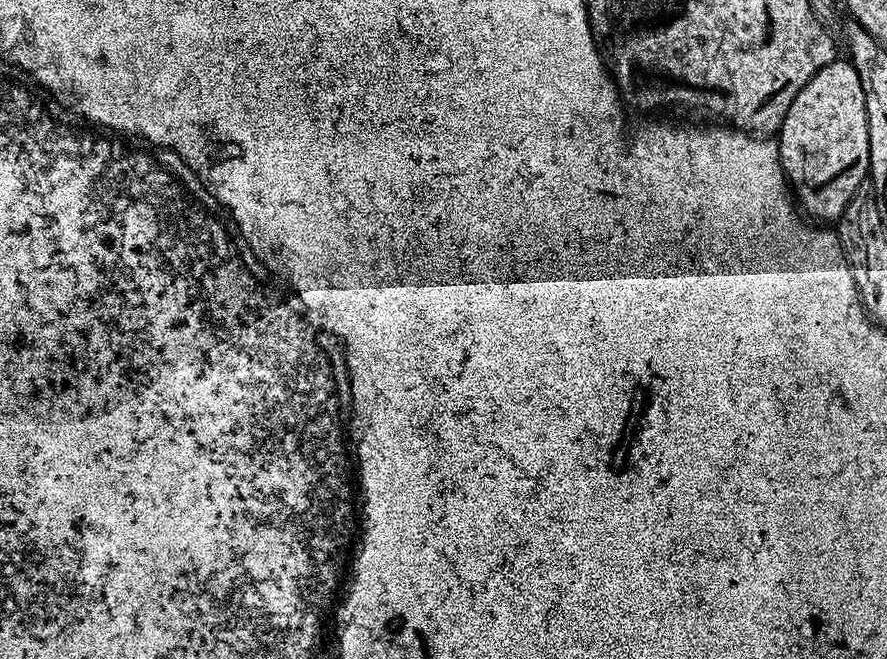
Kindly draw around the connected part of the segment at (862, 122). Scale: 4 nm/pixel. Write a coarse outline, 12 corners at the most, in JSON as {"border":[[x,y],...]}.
{"border":[[849,59],[798,92],[776,136],[809,217],[837,221],[869,175]]}

